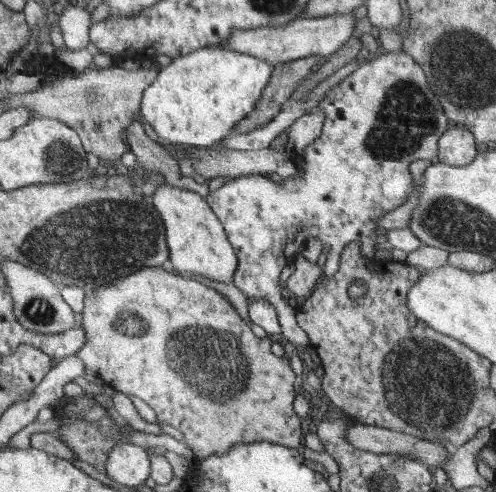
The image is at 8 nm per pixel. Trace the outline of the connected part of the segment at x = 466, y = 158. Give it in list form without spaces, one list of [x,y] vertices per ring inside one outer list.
[[[449,122],[449,128],[438,140],[439,161],[446,165],[468,165],[474,161],[476,154],[475,137],[459,122]]]

